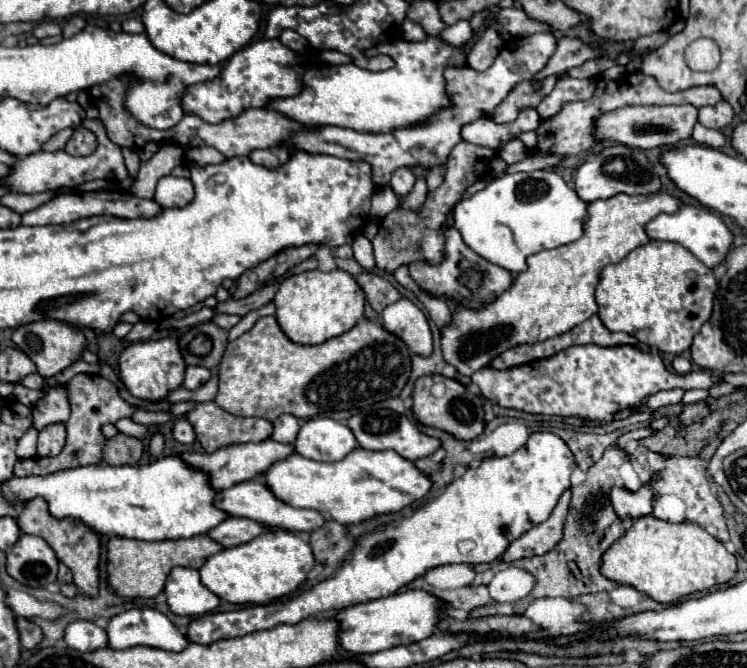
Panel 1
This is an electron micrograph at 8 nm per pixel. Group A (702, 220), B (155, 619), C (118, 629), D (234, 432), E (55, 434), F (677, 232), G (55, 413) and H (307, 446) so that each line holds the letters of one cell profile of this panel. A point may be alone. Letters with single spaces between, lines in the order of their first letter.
A F
B C
D
E
G
H

